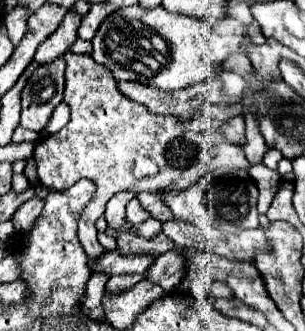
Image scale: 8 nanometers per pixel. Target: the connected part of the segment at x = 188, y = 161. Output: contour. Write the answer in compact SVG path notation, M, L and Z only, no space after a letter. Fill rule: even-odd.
M66 52L64 60L66 60L64 102L70 106L70 122L60 132L46 136L38 144L38 148L34 150L34 160L38 166L38 180L48 190L65 190L72 187L80 178L90 178L96 182L98 190L96 190L94 198L90 200L90 204L84 208L82 218L78 222L78 236L80 236L80 242L82 242L82 246L90 258L98 258L106 252L97 241L97 230L95 231L94 225L96 220L104 214L104 206L108 204L108 200L114 194L118 194L122 190L132 190L136 194L138 192L162 194L162 192L166 192L166 188L180 192L180 190L198 186L196 182L204 182L208 176L209 181L212 182L210 174L204 175L204 172L222 166L224 160L230 160L230 166L232 166L232 160L240 160L242 168L250 166L246 162L246 158L242 158L242 152L234 144L228 144L224 140L224 146L222 146L222 140L218 138L220 136L220 132L218 132L220 122L224 122L226 118L232 116L228 110L208 106L206 114L196 116L188 122L178 122L174 116L158 116L158 114L152 114L144 104L132 102L126 96L122 96L112 72L106 66L94 62L92 56Z

